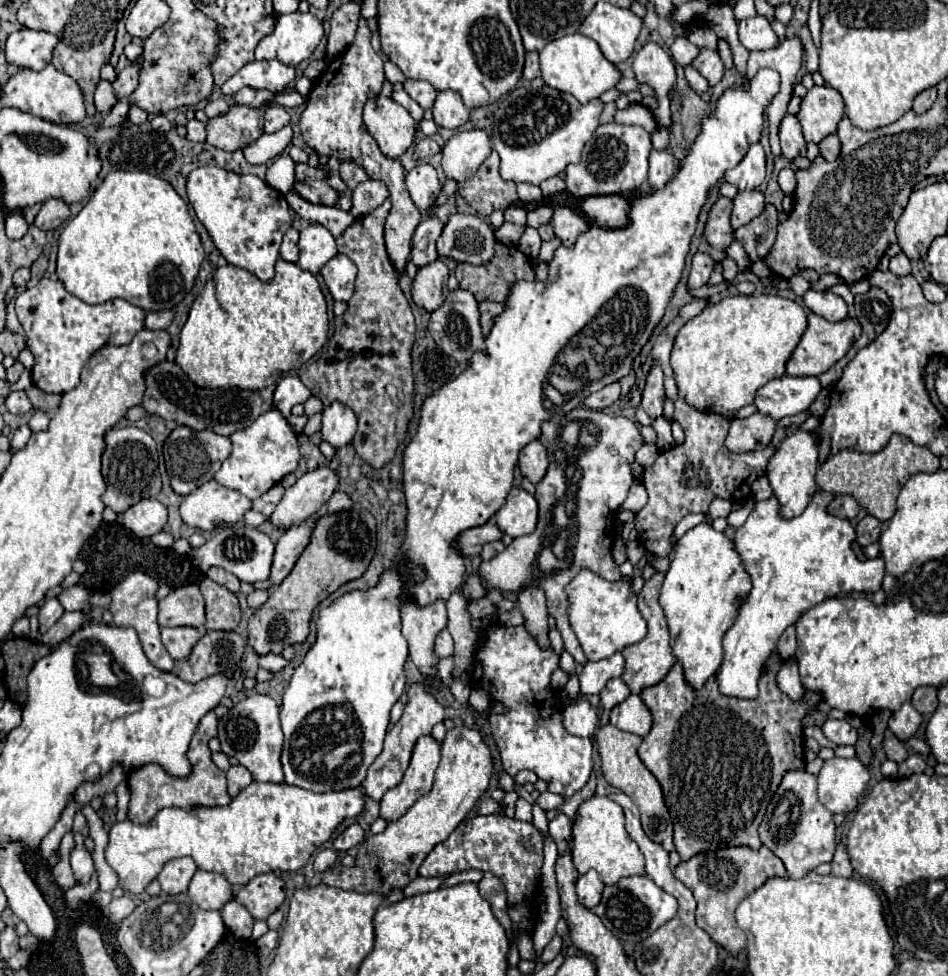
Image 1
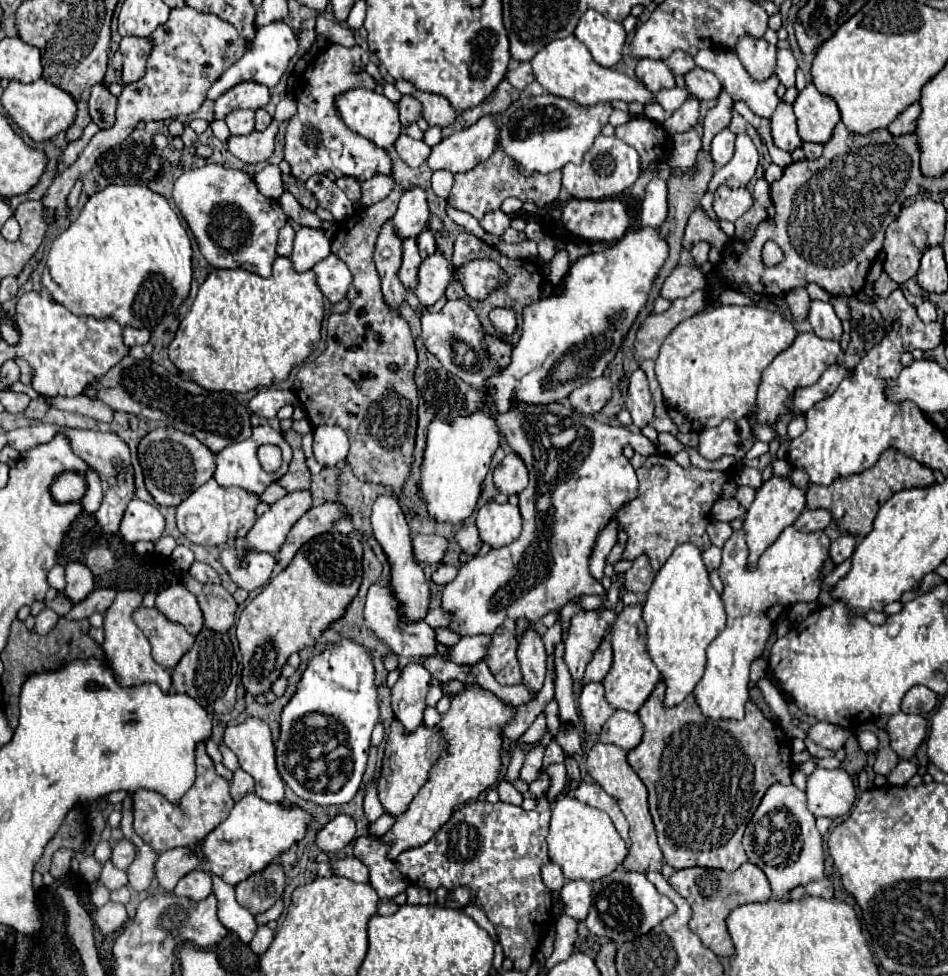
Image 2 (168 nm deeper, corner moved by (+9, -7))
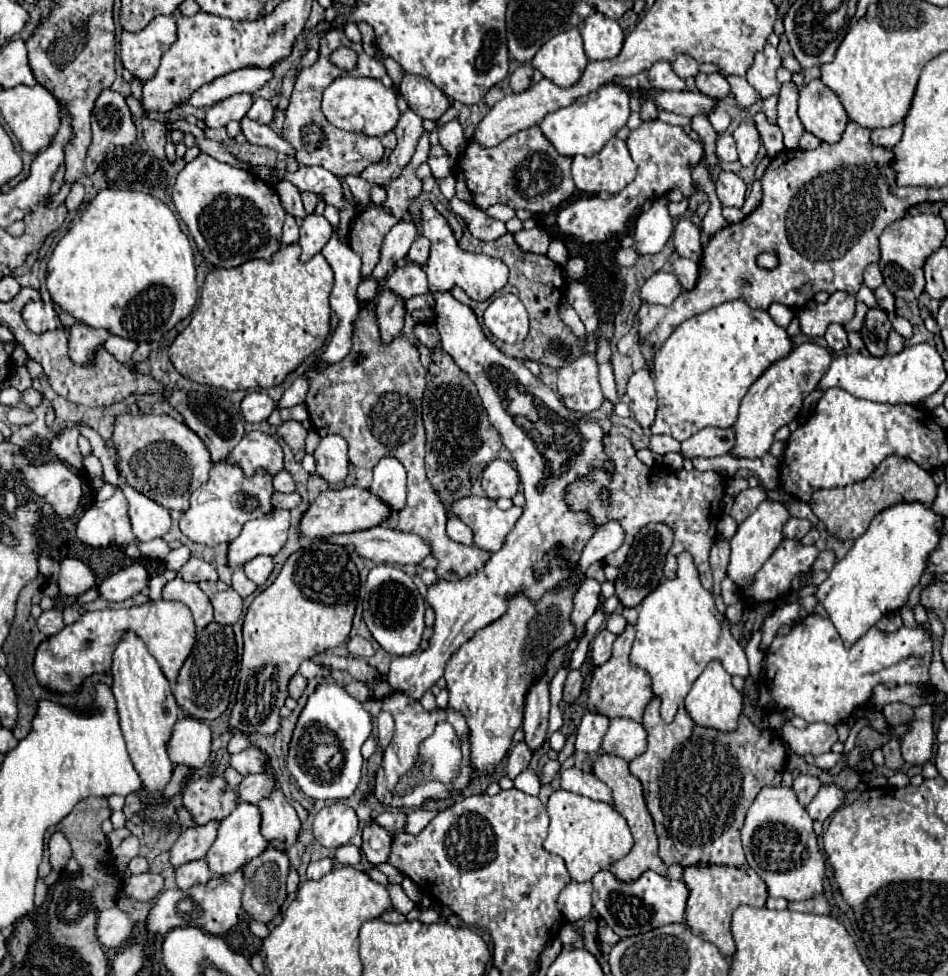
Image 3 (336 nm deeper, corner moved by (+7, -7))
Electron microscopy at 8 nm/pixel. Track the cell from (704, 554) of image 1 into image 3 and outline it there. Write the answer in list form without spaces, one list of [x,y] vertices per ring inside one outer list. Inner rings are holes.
[[[681,553],[677,557],[677,579],[663,581],[653,593],[649,593],[637,607],[639,619],[635,623],[635,641],[629,655],[631,665],[643,669],[651,677],[651,691],[661,699],[661,717],[671,723],[689,687],[701,675],[709,661],[721,661],[729,675],[747,677],[747,657],[743,647],[733,639],[729,623],[715,609],[713,595],[707,591],[697,575],[693,557]]]

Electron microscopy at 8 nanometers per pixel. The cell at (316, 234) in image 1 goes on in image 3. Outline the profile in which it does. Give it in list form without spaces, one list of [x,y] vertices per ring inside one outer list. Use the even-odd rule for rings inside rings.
[[[317,213],[307,215],[303,219],[301,237],[299,237],[299,245],[303,247],[301,261],[309,261],[313,255],[317,255],[331,239],[331,235],[333,235],[333,227],[323,215],[317,215]]]

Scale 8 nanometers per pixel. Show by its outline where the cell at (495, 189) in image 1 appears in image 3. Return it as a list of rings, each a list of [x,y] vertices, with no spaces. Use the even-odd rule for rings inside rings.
[[[539,127],[523,129],[495,147],[483,147],[477,139],[469,139],[453,169],[457,195],[477,209],[503,203],[513,209],[527,209],[531,213],[549,213],[575,191],[571,161],[571,157],[555,151]]]

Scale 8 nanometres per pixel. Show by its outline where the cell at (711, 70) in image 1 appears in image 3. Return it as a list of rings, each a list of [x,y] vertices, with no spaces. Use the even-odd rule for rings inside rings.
[[[699,73],[695,77],[697,81],[697,89],[703,93],[703,95],[709,95],[713,99],[723,99],[729,95],[731,91],[731,85],[729,81],[721,75],[721,73],[711,73],[711,75],[705,75],[705,73]]]

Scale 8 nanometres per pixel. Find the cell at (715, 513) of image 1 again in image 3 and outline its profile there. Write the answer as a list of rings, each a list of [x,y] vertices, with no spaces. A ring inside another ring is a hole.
[[[763,487],[741,491],[741,493],[735,497],[735,503],[733,503],[733,507],[731,507],[731,517],[733,517],[737,523],[743,523],[743,521],[759,507],[759,503],[761,503],[763,499],[765,499]]]

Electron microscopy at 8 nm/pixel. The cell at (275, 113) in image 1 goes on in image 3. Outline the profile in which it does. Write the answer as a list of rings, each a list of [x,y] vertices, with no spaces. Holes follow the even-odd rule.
[[[257,97],[253,101],[253,105],[251,105],[251,109],[247,111],[247,117],[253,119],[253,121],[257,121],[257,123],[265,123],[265,125],[271,123],[271,117],[273,117],[273,105],[271,105],[271,101]]]

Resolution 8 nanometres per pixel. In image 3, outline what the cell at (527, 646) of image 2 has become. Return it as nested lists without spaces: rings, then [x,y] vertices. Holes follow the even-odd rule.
[[[539,679],[525,701],[525,743],[531,753],[543,747],[547,737],[547,721],[549,721],[549,683],[547,679]]]

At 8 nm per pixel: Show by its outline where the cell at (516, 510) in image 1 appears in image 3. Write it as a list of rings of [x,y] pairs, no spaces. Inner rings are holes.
[[[461,497],[455,499],[449,509],[473,531],[473,543],[479,549],[499,551],[505,543],[505,537],[521,517],[519,507],[501,511],[495,501],[487,497]]]

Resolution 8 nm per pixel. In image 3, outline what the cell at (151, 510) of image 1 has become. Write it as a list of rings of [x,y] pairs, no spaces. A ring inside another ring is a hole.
[[[121,483],[119,489],[129,501],[129,517],[131,517],[133,533],[137,535],[137,539],[151,541],[155,537],[163,537],[171,529],[169,509],[137,493],[127,483]]]

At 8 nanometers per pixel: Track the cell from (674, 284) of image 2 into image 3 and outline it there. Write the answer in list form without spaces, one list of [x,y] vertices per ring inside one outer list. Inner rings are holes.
[[[653,273],[641,287],[641,299],[653,305],[671,305],[683,291],[673,273]]]

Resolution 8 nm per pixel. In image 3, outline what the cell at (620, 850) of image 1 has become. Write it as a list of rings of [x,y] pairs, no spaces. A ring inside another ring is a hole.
[[[559,789],[551,793],[547,801],[547,815],[551,823],[549,835],[545,839],[545,851],[565,859],[573,881],[591,881],[597,871],[609,869],[633,847],[633,837],[625,817],[617,813],[609,803],[593,801],[589,797]]]

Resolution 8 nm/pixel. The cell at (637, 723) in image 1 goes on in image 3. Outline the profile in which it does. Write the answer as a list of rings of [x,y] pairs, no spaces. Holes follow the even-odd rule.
[[[613,719],[603,739],[601,751],[617,755],[625,761],[633,761],[647,747],[647,733],[641,723],[631,719]]]

